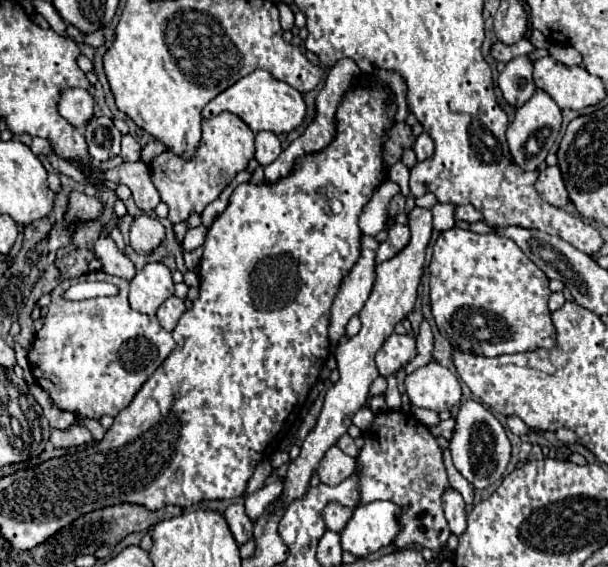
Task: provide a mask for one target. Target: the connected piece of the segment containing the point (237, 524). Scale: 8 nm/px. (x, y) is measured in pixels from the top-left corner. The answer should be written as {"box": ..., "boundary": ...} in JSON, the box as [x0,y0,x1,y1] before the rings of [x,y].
{"box":[223,503,253,545],"boundary":[[[239,503],[229,505],[223,515],[225,515],[227,523],[229,523],[229,529],[231,529],[235,541],[239,545],[245,545],[253,537],[253,521],[247,517],[245,507],[239,505]]]}

